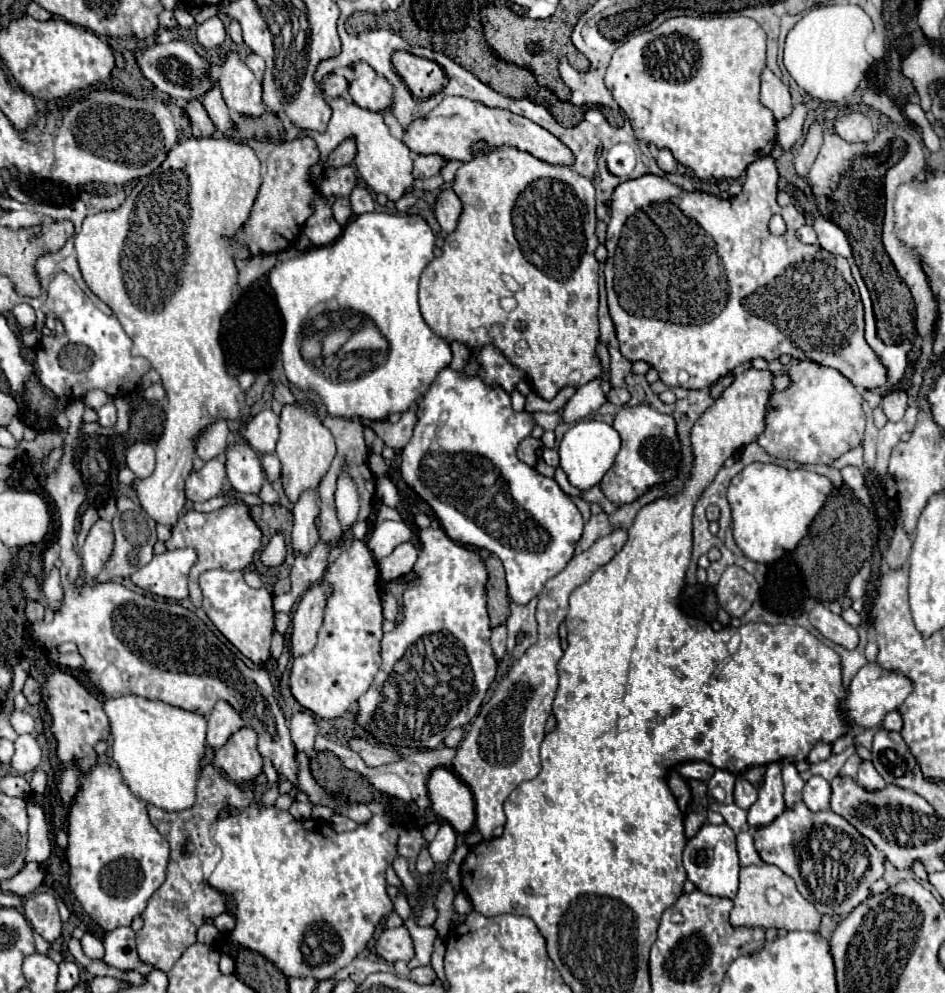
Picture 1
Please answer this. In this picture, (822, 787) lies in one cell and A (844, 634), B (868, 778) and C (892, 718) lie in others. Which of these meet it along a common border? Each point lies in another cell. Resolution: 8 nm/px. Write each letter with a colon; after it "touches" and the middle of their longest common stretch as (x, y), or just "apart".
A: apart
B: apart
C: apart

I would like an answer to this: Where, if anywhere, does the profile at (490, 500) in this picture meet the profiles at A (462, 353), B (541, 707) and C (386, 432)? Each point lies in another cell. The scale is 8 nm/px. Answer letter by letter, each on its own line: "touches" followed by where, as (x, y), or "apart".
A: touches (454, 369)
B: touches (554, 575)
C: touches (412, 430)

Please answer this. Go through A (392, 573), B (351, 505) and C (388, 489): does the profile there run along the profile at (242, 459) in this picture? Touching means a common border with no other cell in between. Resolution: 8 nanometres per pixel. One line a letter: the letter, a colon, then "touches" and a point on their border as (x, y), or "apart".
A: apart
B: apart
C: apart

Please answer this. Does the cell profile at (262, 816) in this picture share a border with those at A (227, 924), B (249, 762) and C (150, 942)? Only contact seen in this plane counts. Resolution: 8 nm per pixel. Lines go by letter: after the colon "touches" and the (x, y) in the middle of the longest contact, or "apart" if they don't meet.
A: touches (234, 924)
B: apart
C: touches (215, 888)

